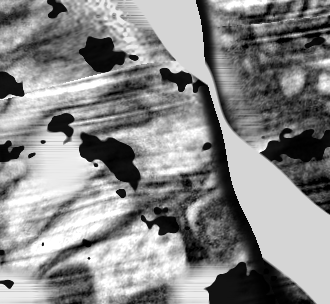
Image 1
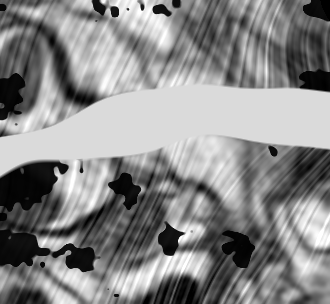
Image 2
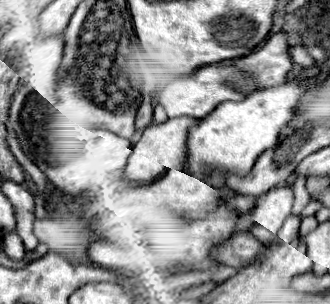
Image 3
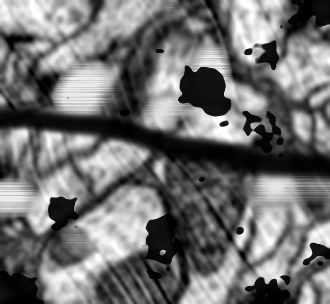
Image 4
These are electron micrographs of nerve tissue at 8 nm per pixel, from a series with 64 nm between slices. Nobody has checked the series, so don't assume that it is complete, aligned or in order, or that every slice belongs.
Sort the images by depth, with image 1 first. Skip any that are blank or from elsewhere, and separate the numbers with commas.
1, 2, 3, 4

